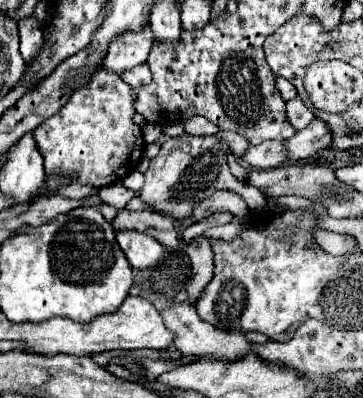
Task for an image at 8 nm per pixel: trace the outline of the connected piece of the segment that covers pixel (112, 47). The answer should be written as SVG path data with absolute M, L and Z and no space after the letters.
M147 21L143 31L121 33L119 37L115 37L109 43L109 51L107 51L103 67L121 75L123 71L145 63L151 45L153 45L153 33L151 33L149 21Z

